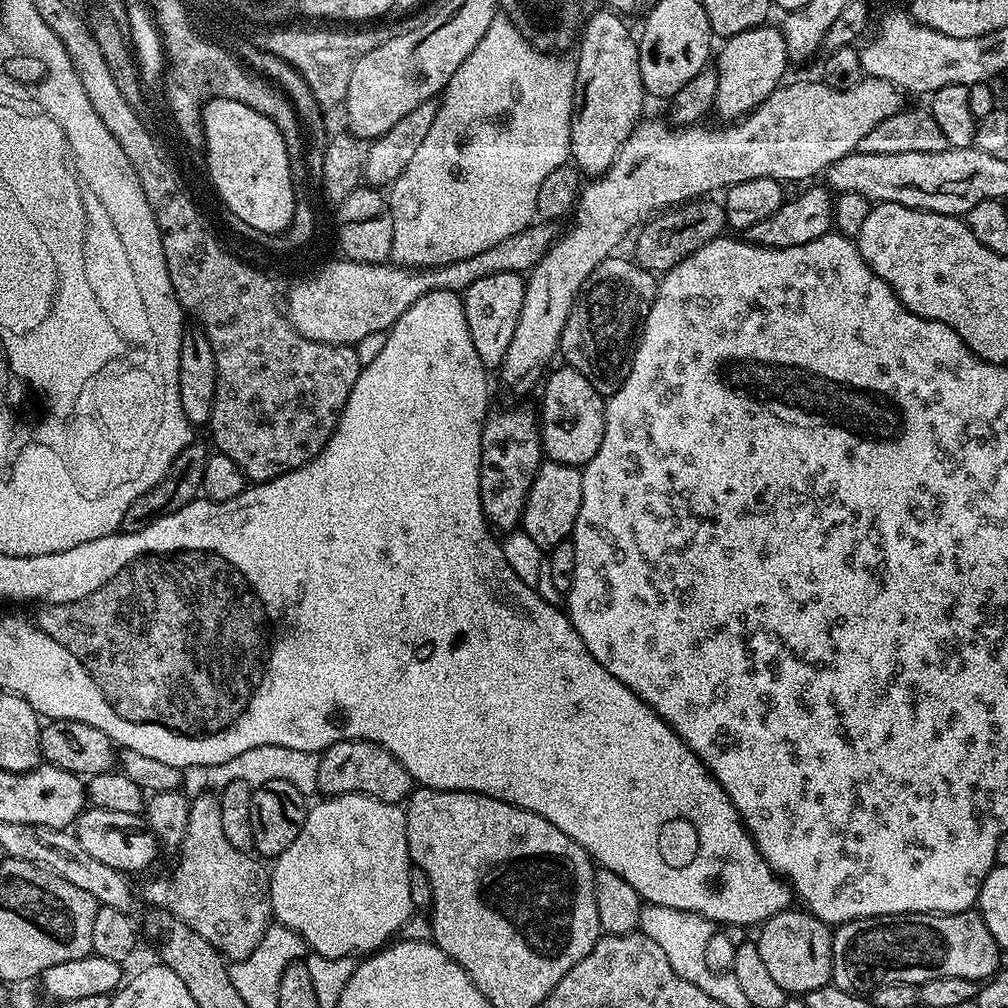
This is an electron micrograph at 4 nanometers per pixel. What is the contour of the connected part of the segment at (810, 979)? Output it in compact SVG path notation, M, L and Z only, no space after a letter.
M789 906L783 912L774 914L769 920L765 920L759 925L757 932L760 933L754 937L754 943L759 956L762 957L762 963L766 966L766 971L773 976L774 982L782 986L785 994L807 994L819 988L827 988L832 984L832 937L834 932L829 925L824 924L814 914L796 906Z

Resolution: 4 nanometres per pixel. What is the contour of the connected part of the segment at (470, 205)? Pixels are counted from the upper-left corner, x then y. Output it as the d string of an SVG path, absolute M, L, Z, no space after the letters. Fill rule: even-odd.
M497 18L490 22L486 34L482 34L482 42L471 52L470 58L454 70L450 82L444 85L438 100L436 117L430 125L422 146L414 153L414 158L406 162L406 170L390 186L392 193L386 199L390 214L393 216L393 244L391 259L397 265L406 268L427 268L437 264L453 264L462 258L470 258L470 254L482 254L489 246L502 242L502 238L510 238L510 234L518 234L533 223L536 216L538 189L543 180L558 166L569 163L572 147L570 146L570 126L572 125L572 97L576 95L576 66L571 59L563 60L563 55L540 52L506 18Z

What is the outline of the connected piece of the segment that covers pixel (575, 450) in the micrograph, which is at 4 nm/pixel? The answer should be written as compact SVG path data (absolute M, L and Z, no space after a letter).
M560 366L557 372L548 376L544 384L544 393L540 396L538 407L538 427L540 430L540 447L547 459L559 464L575 464L583 466L598 454L598 446L602 446L604 433L605 397L598 394L578 374L578 370Z

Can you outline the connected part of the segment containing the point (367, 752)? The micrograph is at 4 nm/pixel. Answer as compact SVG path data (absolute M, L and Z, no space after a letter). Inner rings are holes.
M339 740L320 753L318 789L325 797L361 792L387 804L403 805L414 791L412 776L381 744L369 740Z

